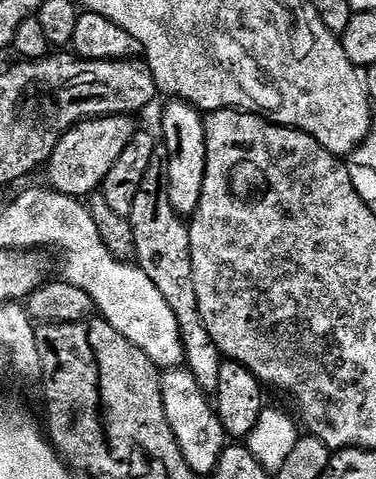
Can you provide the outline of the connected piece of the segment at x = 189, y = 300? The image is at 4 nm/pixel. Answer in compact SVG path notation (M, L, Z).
M155 146L150 171L144 177L138 196L134 198L134 208L128 217L134 230L133 258L137 267L155 283L178 318L177 334L180 336L185 366L196 377L203 391L214 393L218 390L218 378L224 359L219 355L218 347L212 341L198 312L194 266L190 256L190 229L183 216L170 204L164 178L166 160L165 146Z

